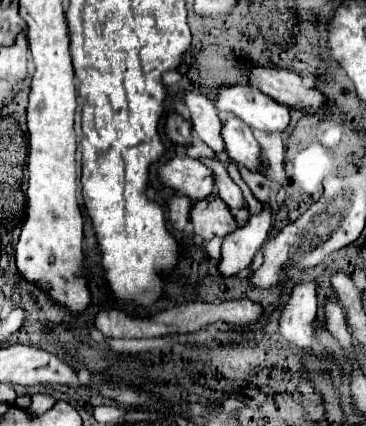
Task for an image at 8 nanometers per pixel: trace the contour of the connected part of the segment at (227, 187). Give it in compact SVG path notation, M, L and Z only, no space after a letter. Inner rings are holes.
M200 157L200 161L212 171L214 175L214 189L218 193L218 197L230 207L230 209L240 209L246 205L240 187L230 179L230 175L226 173L226 167L218 161L212 161L208 157Z

